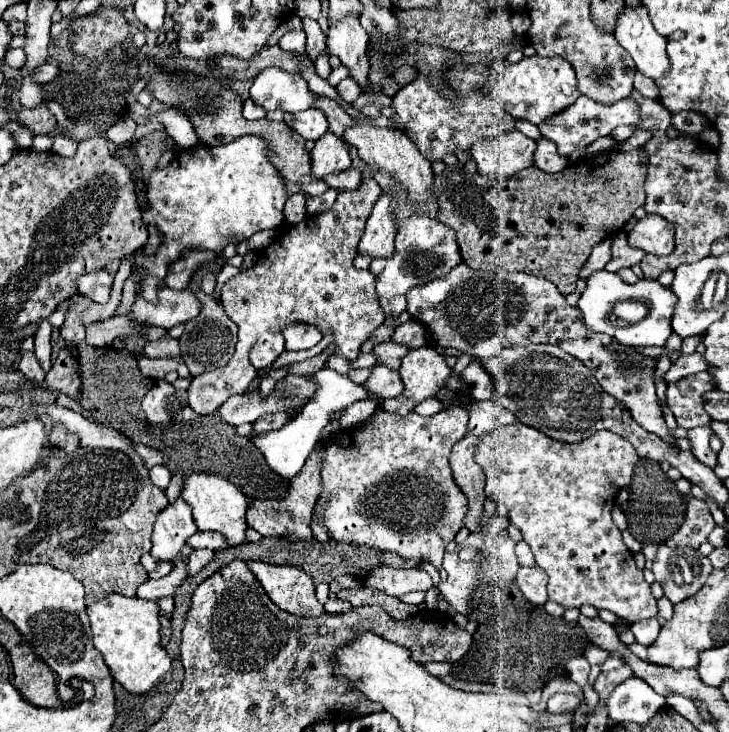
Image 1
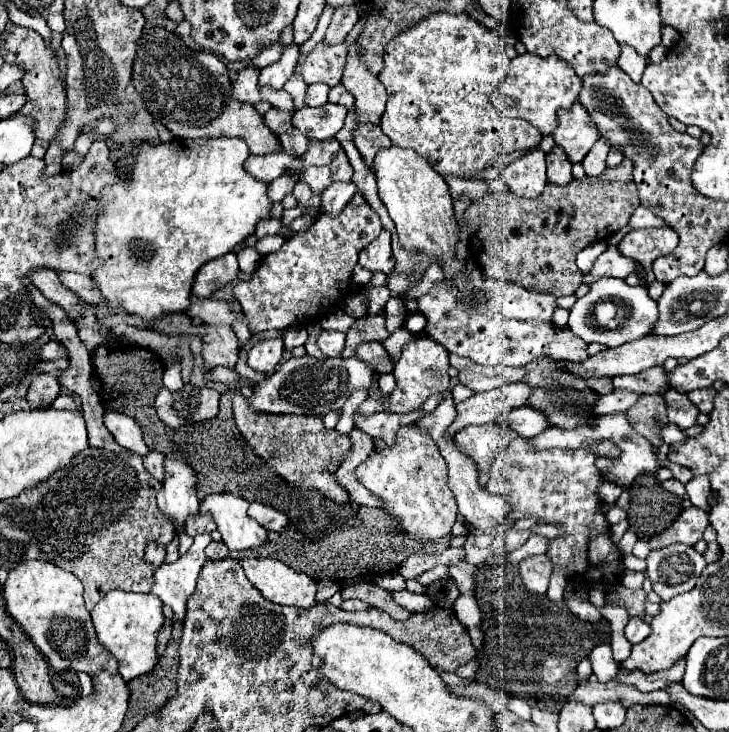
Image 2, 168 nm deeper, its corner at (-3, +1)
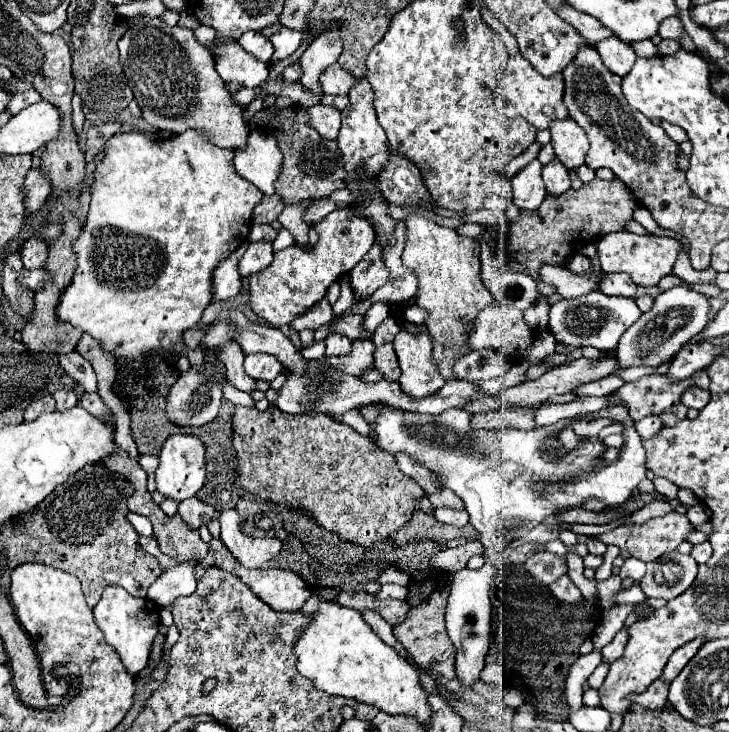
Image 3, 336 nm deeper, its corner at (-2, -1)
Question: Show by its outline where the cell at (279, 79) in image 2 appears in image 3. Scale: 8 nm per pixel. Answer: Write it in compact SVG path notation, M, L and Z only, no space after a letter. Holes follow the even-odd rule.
M283 28L279 34L271 36L271 42L275 46L271 66L275 66L277 62L289 58L299 48L301 38L303 38L303 32L295 32L295 30L289 30L289 28Z

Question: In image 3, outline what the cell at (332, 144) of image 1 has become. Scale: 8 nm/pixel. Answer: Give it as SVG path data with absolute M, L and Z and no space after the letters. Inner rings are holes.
M283 108L277 112L269 122L269 132L273 132L281 152L283 152L283 166L281 174L275 182L275 192L281 196L285 204L293 204L299 200L317 200L329 196L333 190L345 188L345 162L343 154L337 146L337 140L323 140L313 128L303 124L303 114L307 108Z

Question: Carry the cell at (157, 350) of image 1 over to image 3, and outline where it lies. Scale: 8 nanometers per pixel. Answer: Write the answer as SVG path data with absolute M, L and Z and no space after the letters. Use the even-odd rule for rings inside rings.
M235 406L233 414L233 446L239 462L239 486L263 500L301 508L313 516L323 528L341 536L343 540L373 546L397 532L415 510L423 488L409 476L405 476L395 458L389 452L377 448L369 436L357 434L351 426L335 422L325 414L283 414L275 406L265 412L257 408Z

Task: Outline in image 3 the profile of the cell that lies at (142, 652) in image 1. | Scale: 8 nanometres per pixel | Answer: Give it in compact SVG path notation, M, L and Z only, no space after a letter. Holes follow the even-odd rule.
M109 586L103 590L101 600L93 608L93 614L95 614L95 624L105 634L107 644L111 644L117 650L127 672L131 676L137 676L147 666L153 640L159 632L157 630L159 628L159 606L157 604L153 606L145 598L135 598L127 594L125 588L121 586Z

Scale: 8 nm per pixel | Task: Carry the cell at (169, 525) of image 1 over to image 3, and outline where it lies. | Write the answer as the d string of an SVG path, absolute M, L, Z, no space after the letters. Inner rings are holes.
M185 434L169 436L163 444L159 460L161 462L157 468L157 492L161 492L165 498L183 502L185 498L191 498L201 490L205 482L205 448L199 438Z

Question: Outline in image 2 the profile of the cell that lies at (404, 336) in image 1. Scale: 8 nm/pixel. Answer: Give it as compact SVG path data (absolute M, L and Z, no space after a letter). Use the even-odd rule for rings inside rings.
M400 328L400 330L396 330L394 334L390 334L390 336L384 340L384 348L386 348L386 352L390 354L392 362L398 362L400 352L402 352L402 346L408 344L412 336L414 336L414 334L410 334L406 328Z

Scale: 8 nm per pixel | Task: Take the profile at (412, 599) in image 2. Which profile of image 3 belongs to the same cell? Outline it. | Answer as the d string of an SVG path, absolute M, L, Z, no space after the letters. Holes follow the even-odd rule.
M383 584L381 590L375 594L375 598L397 598L397 600L407 600L407 594L409 590L405 586L399 586L399 584Z

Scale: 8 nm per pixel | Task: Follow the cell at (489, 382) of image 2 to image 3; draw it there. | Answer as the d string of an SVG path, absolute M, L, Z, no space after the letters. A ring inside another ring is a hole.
M547 358L545 362L547 362L547 364L533 364L533 366L529 366L527 372L525 372L525 380L535 380L535 378L539 378L543 372L547 372L551 366L555 366L555 364L551 364L549 358Z

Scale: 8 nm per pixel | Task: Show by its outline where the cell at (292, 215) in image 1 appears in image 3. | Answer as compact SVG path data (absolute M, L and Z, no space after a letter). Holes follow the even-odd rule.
M277 194L263 196L259 208L255 208L255 212L253 212L253 222L255 224L265 224L265 222L271 224L281 214L283 208L285 208L285 202Z

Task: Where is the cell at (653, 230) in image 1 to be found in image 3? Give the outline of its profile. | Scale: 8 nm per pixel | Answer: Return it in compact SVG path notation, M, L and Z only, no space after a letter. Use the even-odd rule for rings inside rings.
M615 232L611 236L603 236L597 242L597 254L599 254L601 268L605 272L625 272L639 286L657 286L657 282L663 276L671 274L673 264L677 260L679 246L681 246L679 240L667 236L653 236L653 234L637 236L631 232Z

